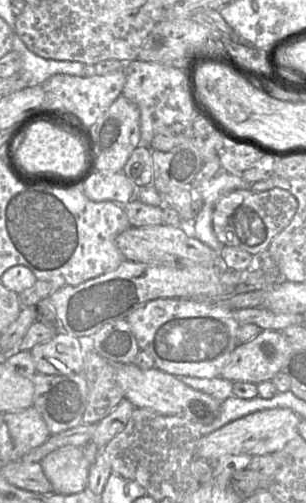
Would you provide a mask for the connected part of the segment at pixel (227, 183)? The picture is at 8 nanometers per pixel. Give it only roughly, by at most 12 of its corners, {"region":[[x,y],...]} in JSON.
{"region":[[222,171],[195,188],[209,204],[210,229],[217,201],[253,183]]}

